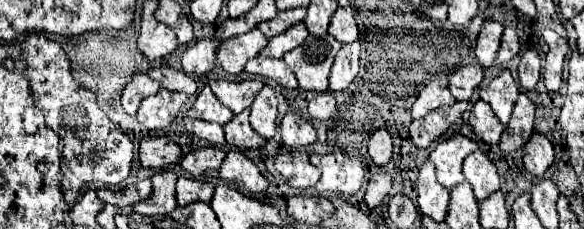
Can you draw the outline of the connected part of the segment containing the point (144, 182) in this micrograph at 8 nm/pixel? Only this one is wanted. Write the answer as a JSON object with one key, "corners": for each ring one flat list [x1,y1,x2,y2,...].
{"corners":[[138,152,137,158,135,158,131,165,130,175,118,185,112,185,108,188,106,187,89,187,94,189,97,192,98,197,105,202,106,204,112,204,121,208,132,207,134,203,138,203,147,199,152,193,152,175,158,173,162,169,148,169,148,167,142,167,140,161,138,161]]}

